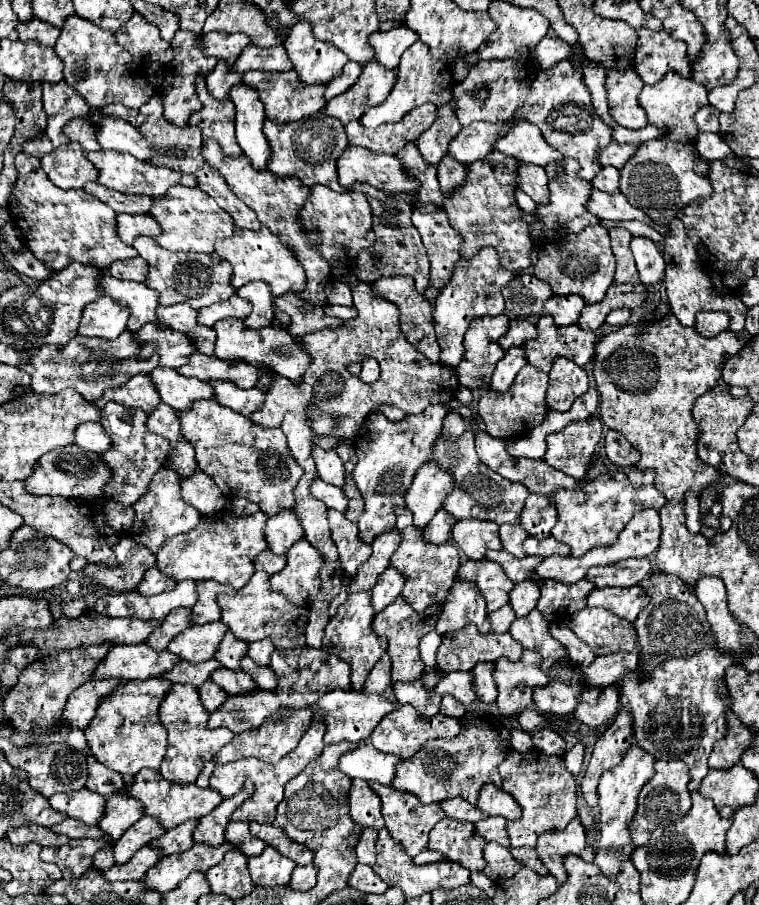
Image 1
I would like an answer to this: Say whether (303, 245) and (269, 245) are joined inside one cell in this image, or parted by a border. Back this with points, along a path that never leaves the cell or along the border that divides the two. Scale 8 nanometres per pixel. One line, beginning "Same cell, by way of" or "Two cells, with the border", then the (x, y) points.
Two cells, with the border (263, 225), (267, 226), (270, 232), (275, 234), (284, 246), (293, 249), (296, 253), (307, 276), (306, 285)

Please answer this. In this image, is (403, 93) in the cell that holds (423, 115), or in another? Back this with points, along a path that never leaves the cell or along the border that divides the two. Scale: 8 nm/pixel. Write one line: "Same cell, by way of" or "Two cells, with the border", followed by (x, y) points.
Two cells, with the border (360, 121), (366, 128), (374, 129), (382, 124), (397, 122), (403, 119), (404, 116), (408, 115), (408, 112), (422, 104), (431, 102), (437, 107)

